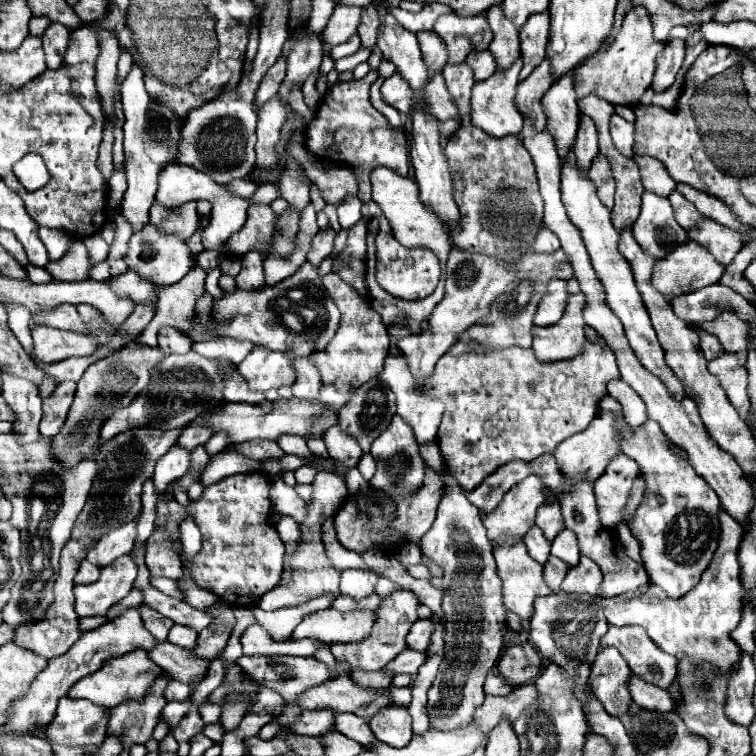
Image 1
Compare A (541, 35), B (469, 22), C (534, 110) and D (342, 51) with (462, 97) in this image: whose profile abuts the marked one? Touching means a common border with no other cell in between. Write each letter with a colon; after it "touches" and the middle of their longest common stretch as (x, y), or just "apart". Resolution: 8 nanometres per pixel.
A: apart
B: touches (456, 63)
C: apart
D: apart

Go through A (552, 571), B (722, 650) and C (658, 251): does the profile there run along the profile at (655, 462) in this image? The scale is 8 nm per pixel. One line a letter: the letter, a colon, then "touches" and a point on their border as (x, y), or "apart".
A: apart
B: touches (703, 570)
C: apart

